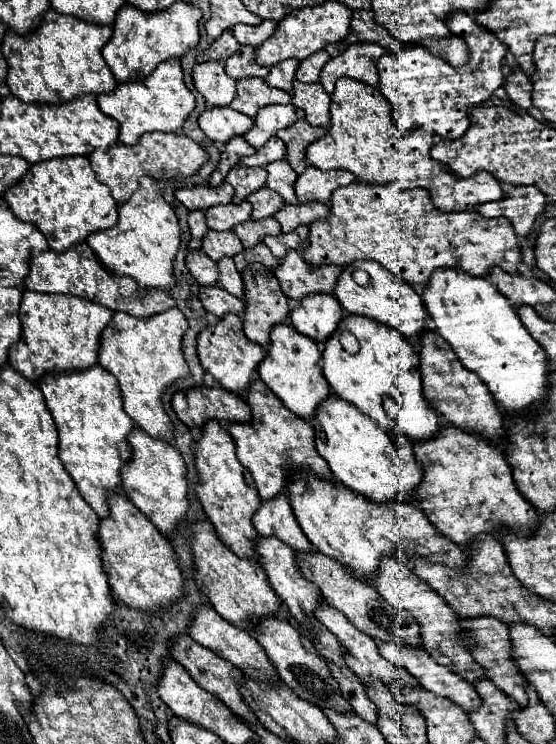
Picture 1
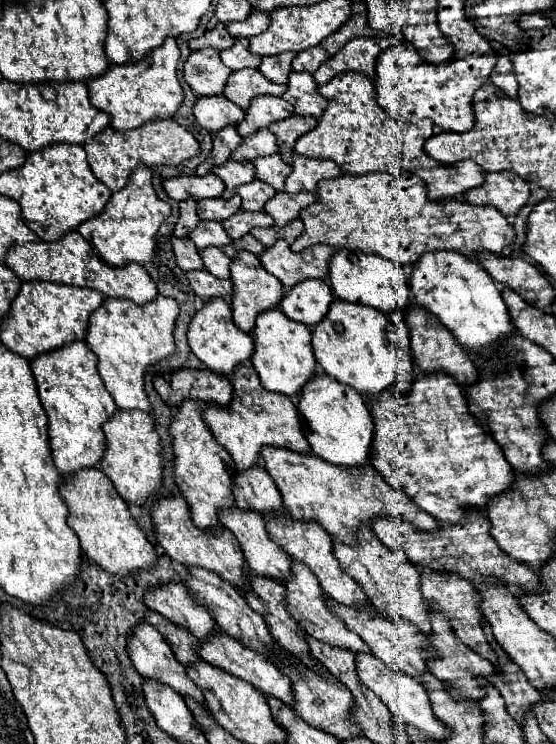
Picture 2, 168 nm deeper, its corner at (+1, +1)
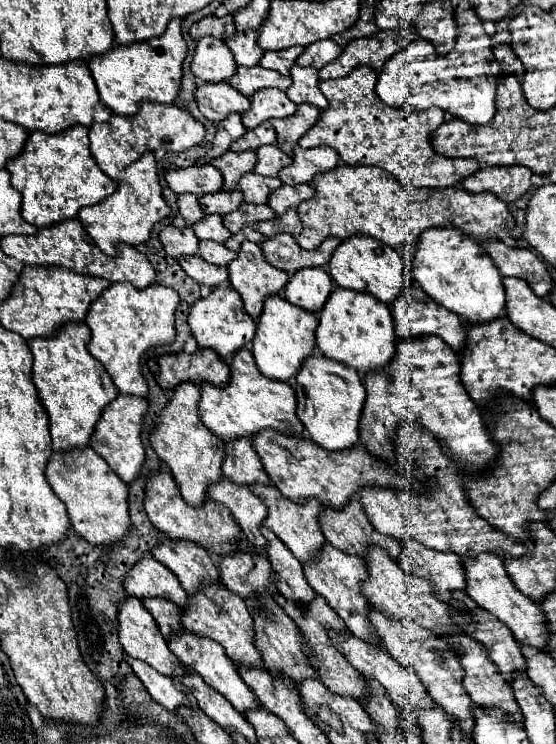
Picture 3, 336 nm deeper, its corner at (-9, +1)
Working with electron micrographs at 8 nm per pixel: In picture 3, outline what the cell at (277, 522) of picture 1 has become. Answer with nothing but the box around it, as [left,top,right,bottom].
[223,439,271,485]

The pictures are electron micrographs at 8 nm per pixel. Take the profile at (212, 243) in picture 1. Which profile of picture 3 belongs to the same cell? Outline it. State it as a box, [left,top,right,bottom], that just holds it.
[193,215,231,243]

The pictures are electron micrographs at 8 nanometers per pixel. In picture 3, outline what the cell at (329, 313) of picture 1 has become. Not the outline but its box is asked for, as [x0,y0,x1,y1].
[285,269,333,313]

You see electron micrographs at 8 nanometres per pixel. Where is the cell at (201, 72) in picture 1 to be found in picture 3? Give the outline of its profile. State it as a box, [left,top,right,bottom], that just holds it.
[191,37,237,83]

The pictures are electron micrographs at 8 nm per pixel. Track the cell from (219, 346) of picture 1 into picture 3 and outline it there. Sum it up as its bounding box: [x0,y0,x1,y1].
[189,287,255,359]

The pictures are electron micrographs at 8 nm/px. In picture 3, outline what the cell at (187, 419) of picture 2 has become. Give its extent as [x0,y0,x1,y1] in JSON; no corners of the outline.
[151,383,225,507]

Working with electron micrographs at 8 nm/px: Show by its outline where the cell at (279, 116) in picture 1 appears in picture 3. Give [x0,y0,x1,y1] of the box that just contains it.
[243,89,297,129]

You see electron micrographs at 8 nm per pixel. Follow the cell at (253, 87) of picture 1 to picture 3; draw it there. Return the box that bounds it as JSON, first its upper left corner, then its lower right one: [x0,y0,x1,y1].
[229,65,291,97]

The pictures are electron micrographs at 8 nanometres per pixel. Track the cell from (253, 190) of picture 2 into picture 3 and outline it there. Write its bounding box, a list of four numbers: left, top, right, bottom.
[239,173,283,205]

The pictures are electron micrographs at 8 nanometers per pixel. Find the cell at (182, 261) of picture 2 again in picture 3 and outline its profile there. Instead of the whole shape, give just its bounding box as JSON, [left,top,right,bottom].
[159,225,199,259]

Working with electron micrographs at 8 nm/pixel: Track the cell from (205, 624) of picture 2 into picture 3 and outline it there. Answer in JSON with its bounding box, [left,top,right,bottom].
[125,553,189,609]

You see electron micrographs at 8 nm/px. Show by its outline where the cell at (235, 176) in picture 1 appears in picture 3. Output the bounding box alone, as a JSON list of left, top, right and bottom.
[209,151,257,191]

